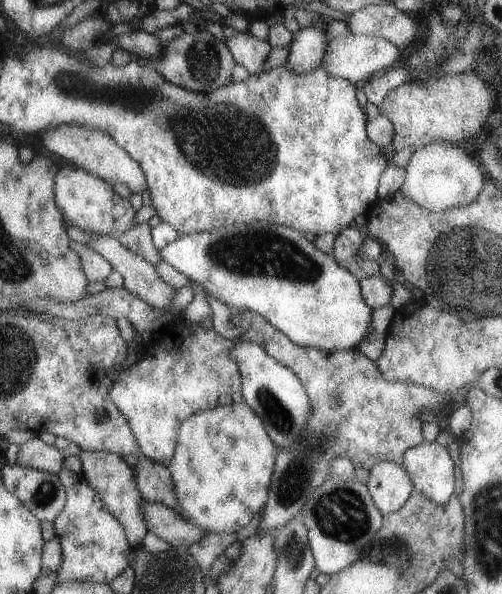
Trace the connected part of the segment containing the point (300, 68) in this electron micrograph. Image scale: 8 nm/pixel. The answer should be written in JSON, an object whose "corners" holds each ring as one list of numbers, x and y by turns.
{"corners":[[326,21,300,28,288,47,287,64,297,74,315,70,322,64,326,52]]}

